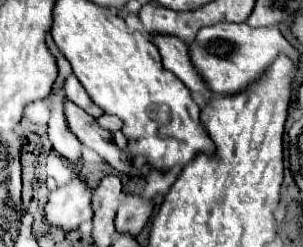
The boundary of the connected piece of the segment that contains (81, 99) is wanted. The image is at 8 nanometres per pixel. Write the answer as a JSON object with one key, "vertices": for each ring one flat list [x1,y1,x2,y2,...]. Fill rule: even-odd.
{"vertices":[[69,75,67,77,67,81,65,81,65,95,67,95,67,99,69,101,73,101,75,105,79,105,81,109,85,109,89,115,93,115,93,117,99,117,99,115,103,115,103,111,97,107,97,105,93,105,93,101,89,99,89,95,85,93,85,89,81,87,81,83,73,77,73,75]]}

